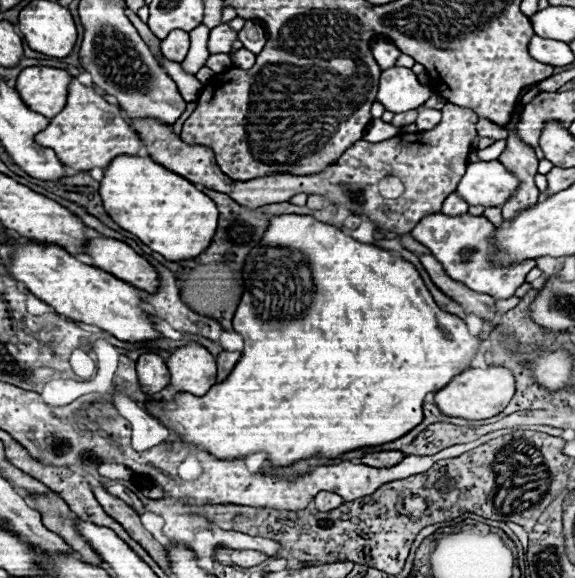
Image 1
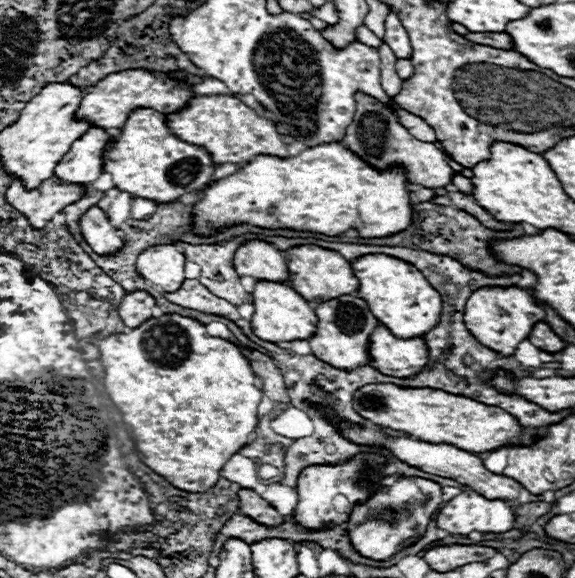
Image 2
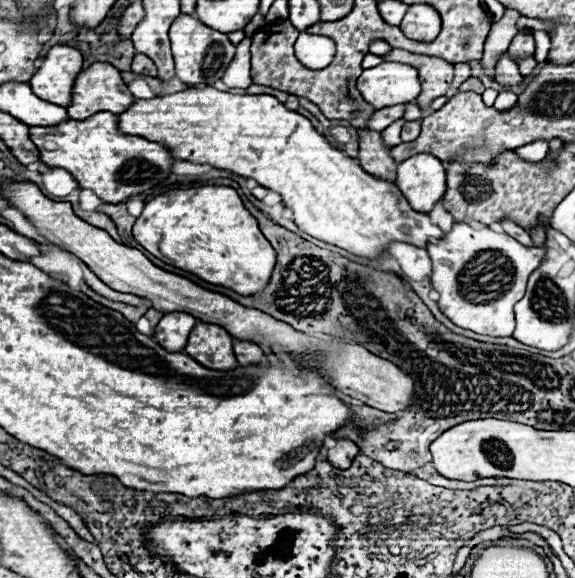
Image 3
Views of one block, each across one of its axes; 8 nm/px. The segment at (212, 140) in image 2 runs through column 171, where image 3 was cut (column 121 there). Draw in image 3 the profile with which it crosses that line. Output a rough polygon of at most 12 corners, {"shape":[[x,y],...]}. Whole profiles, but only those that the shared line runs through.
{"shape":[[274,96],[136,100],[124,134],[280,192],[376,260],[444,238]]}

